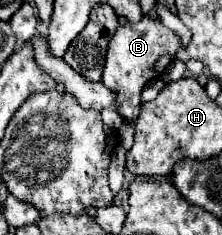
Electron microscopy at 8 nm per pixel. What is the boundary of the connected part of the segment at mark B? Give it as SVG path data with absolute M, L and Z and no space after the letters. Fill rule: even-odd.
M144 16L136 24L118 26L108 44L106 66L102 74L102 84L116 94L116 108L124 120L136 120L142 106L142 90L152 80L160 78L164 70L168 70L174 60L176 50L180 48L180 40L172 30L168 30L158 18Z

